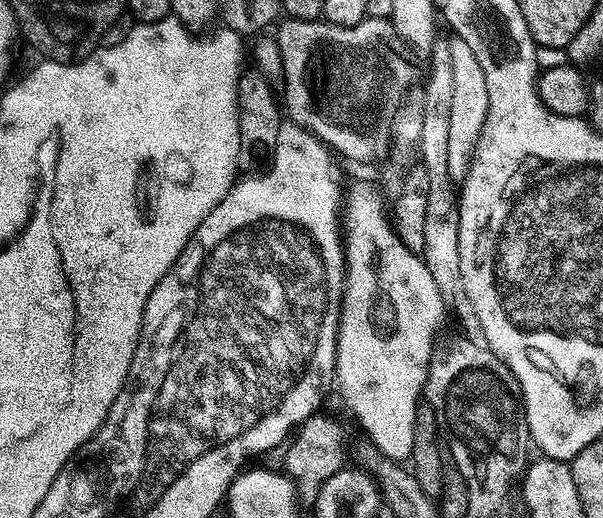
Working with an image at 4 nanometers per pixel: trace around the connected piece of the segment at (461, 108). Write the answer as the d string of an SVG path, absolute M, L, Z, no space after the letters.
M455 36L450 41L452 55L452 108L448 118L448 175L451 182L460 183L468 175L470 165L474 161L474 152L480 143L480 135L484 131L484 119L488 119L488 83L484 79L484 70L476 60L472 47L464 43L464 39Z

